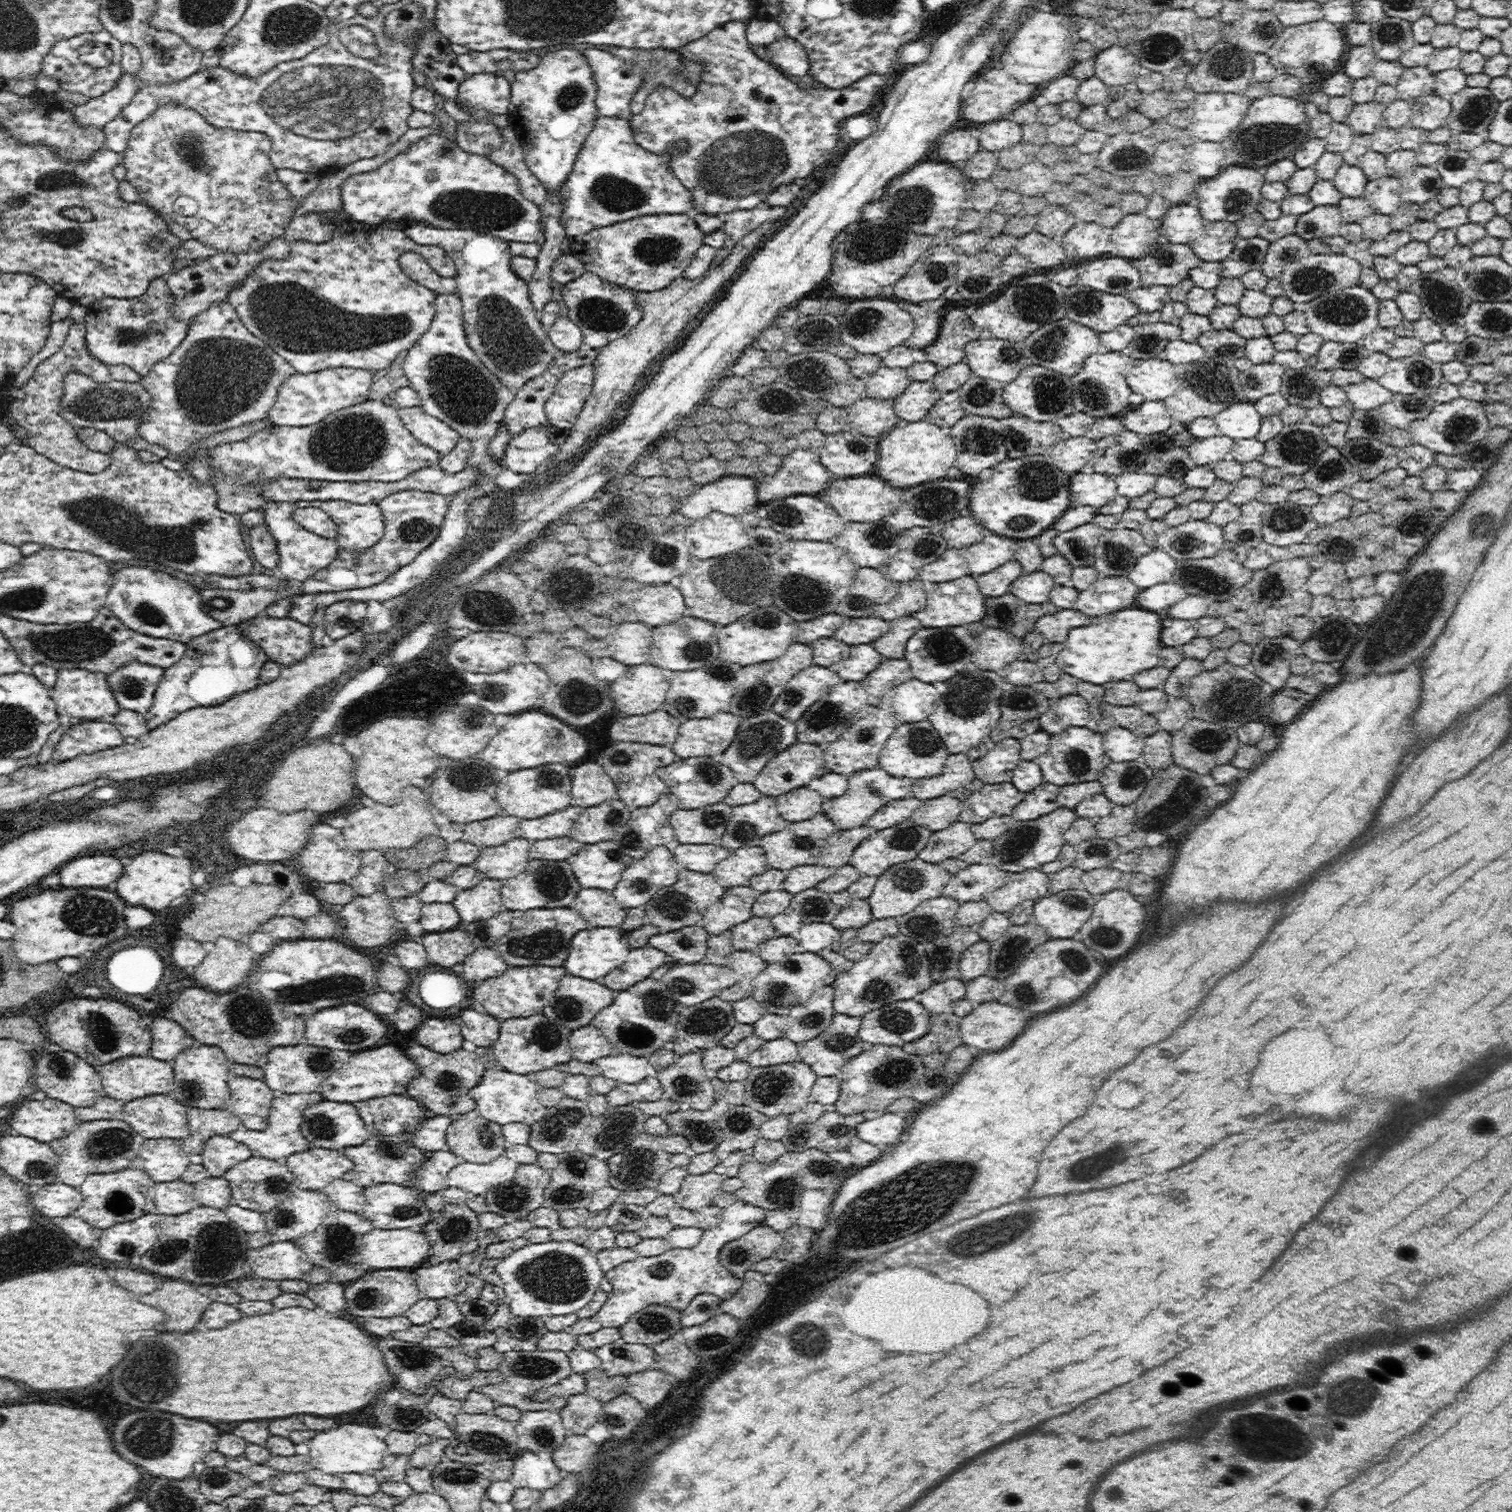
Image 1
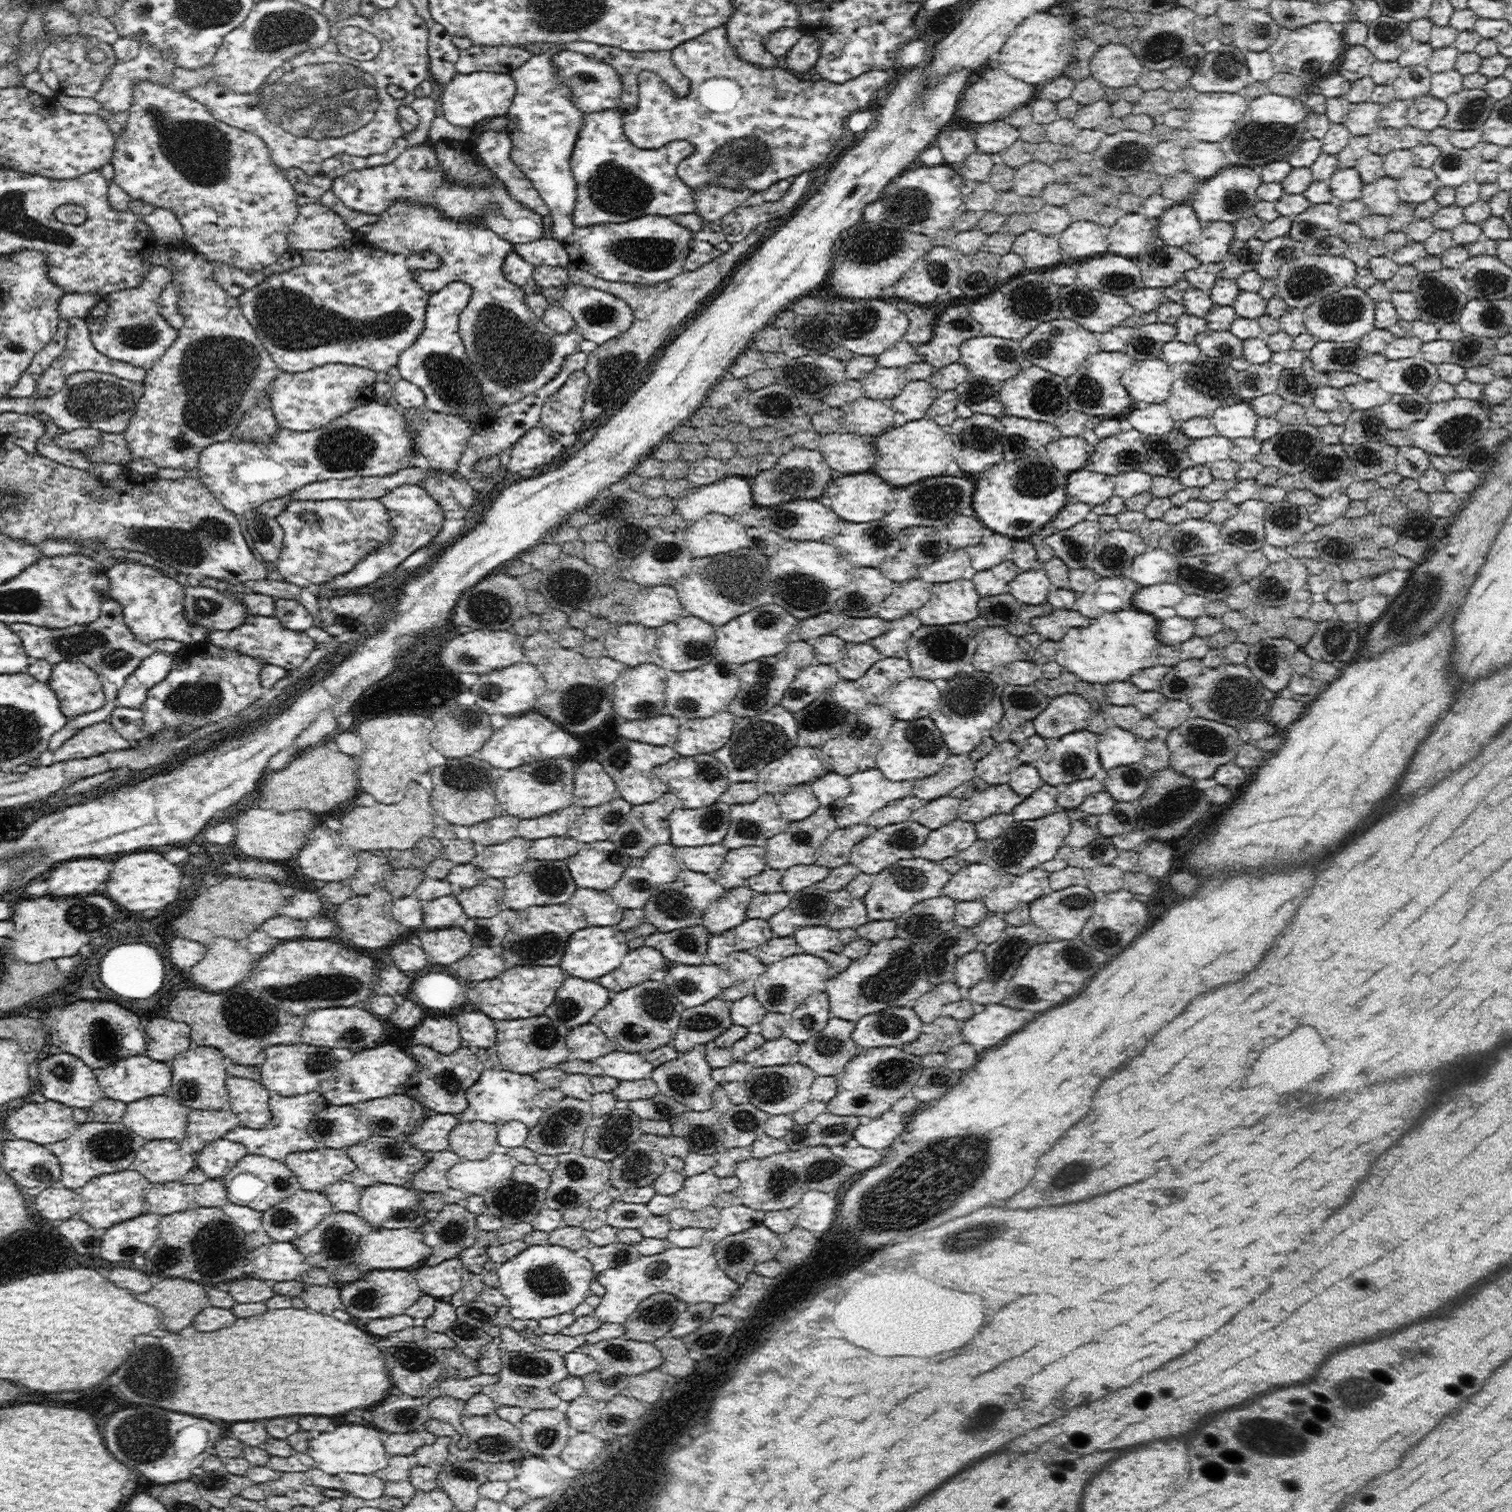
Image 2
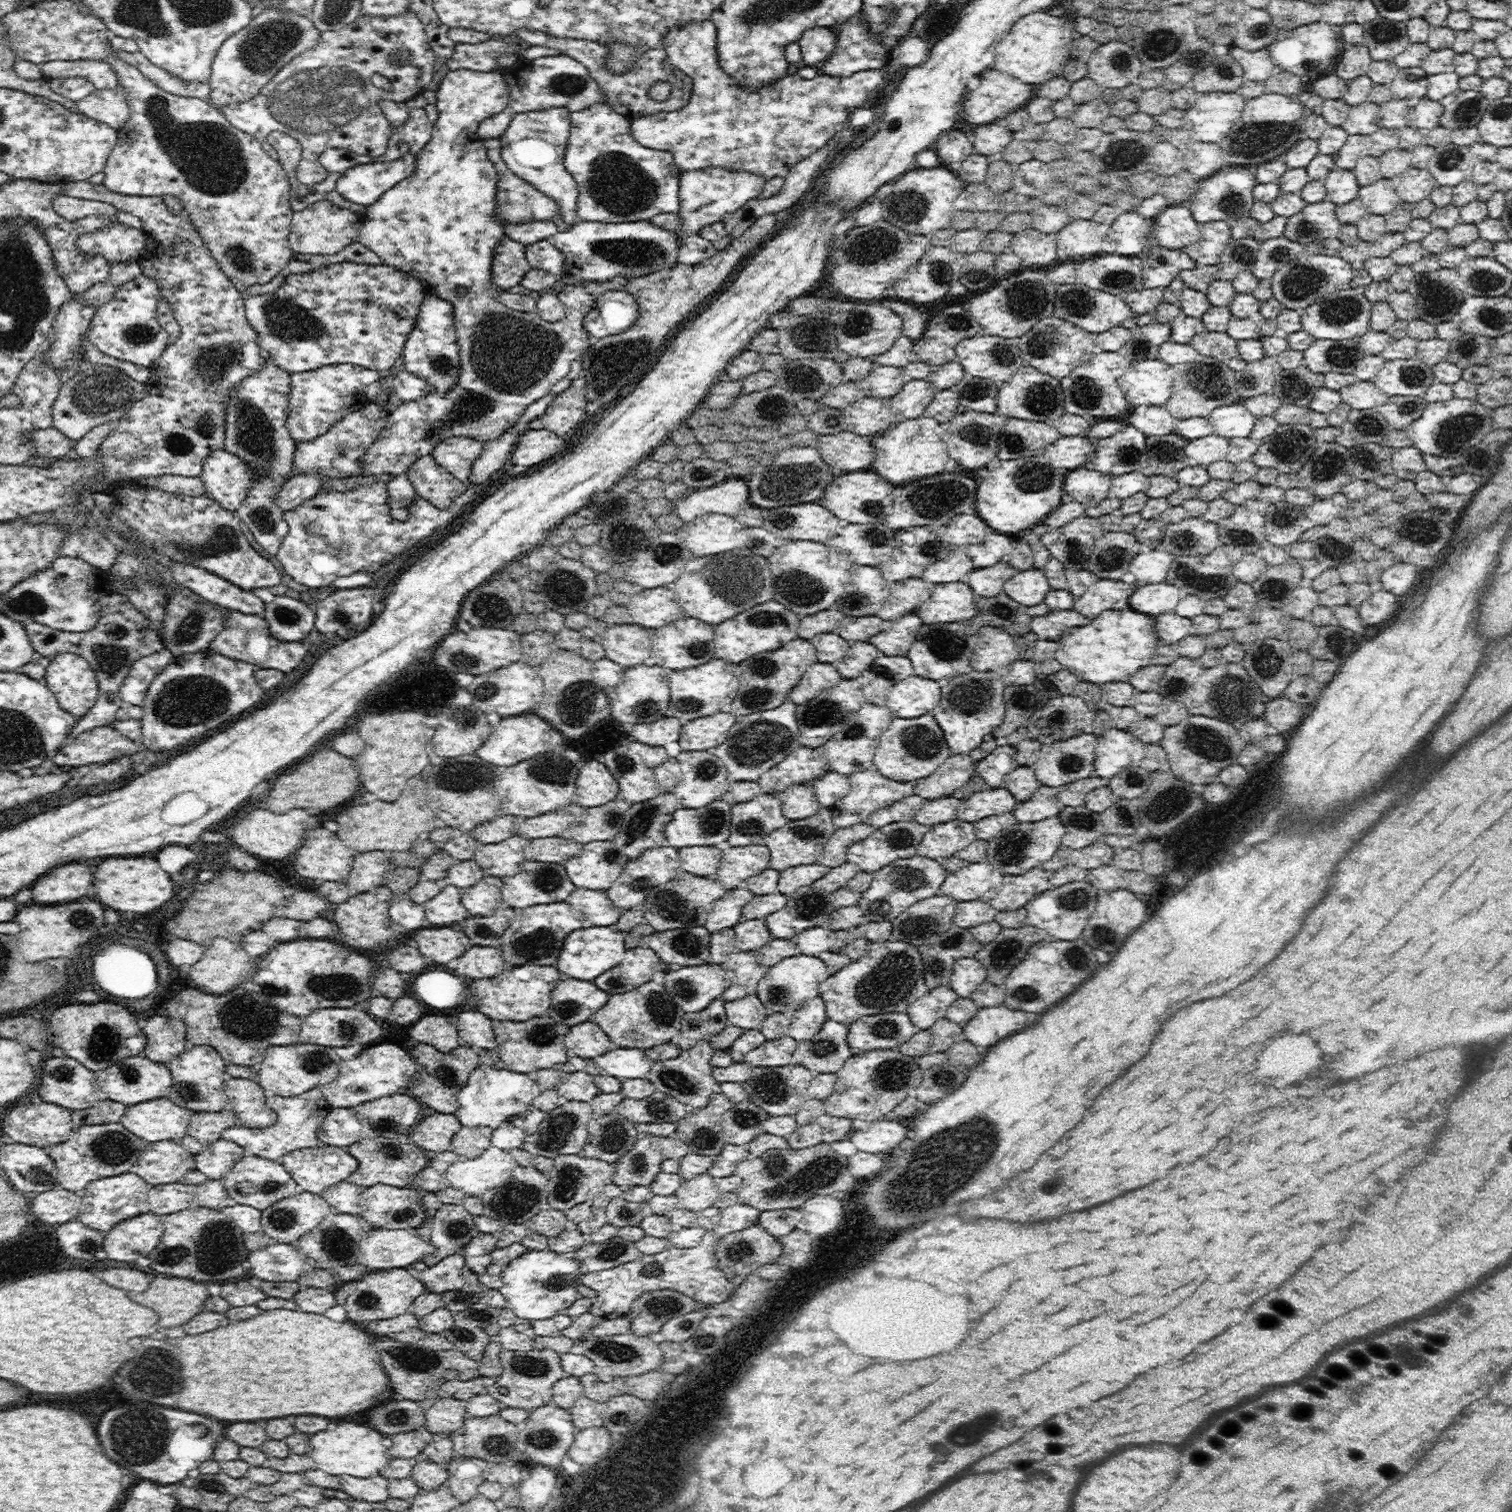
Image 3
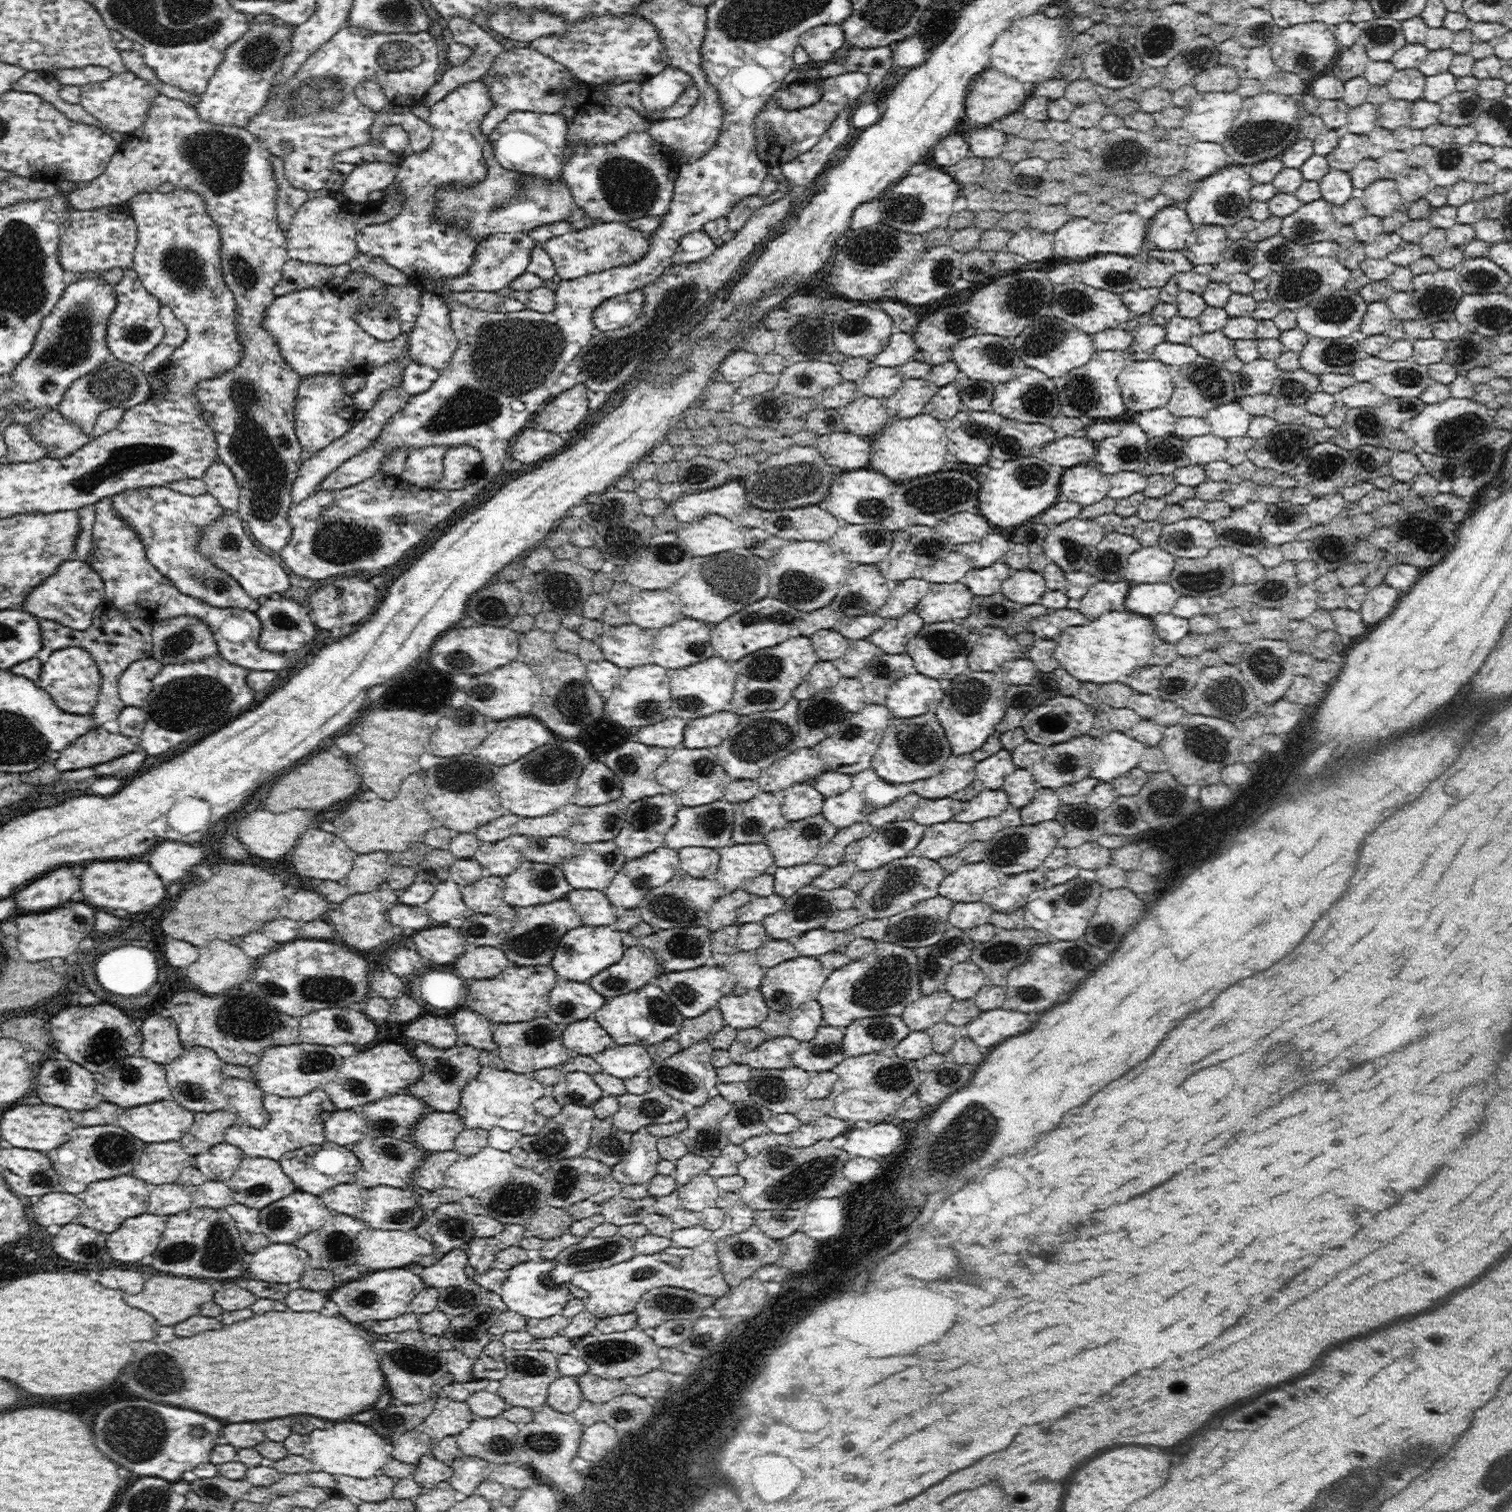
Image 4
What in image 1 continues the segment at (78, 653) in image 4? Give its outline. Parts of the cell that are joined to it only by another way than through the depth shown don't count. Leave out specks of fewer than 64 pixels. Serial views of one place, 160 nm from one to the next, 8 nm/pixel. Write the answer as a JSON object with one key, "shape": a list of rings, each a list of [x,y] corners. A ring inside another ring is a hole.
{"shape":[[[62,668],[58,671],[52,698],[59,715],[66,714],[75,720],[103,720],[105,715],[114,717],[120,708],[104,673],[90,672],[83,668]]]}

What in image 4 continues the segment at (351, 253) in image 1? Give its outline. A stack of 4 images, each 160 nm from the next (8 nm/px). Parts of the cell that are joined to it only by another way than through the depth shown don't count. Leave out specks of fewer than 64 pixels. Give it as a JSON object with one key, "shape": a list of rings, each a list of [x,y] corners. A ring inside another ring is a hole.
{"shape":[[[353,272],[342,284],[330,284],[326,288],[303,288],[277,296],[264,311],[262,324],[264,330],[274,337],[286,362],[302,379],[340,373],[367,376],[374,368],[396,360],[404,350],[412,327],[420,316],[422,293],[417,283],[392,286]],[[377,300],[382,305],[390,305],[400,315],[401,331],[394,340],[378,341],[352,317],[360,310],[372,308]]]}

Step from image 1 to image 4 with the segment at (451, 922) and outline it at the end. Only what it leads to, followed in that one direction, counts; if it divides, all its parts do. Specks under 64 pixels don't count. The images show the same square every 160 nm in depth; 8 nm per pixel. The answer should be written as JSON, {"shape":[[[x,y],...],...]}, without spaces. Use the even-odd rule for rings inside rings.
{"shape":[[[452,878],[435,885],[432,898],[425,902],[425,909],[432,920],[432,925],[446,924],[452,918],[464,919],[471,913],[466,906],[461,888]]]}

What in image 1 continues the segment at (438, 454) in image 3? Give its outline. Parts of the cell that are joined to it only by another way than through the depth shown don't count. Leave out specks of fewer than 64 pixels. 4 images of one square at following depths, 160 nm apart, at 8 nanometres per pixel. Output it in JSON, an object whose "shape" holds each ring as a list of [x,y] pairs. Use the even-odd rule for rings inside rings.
{"shape":[[[421,406],[400,408],[399,417],[416,440],[438,451],[440,458],[446,456],[461,439],[459,432],[439,418],[426,414]]]}

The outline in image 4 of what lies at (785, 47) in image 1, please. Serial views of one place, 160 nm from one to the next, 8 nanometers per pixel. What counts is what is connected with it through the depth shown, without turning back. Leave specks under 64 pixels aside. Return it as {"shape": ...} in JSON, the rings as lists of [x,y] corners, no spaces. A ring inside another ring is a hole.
{"shape":[[[822,24],[801,36],[799,44],[811,60],[818,64],[832,61],[846,47],[843,28],[838,24]]]}

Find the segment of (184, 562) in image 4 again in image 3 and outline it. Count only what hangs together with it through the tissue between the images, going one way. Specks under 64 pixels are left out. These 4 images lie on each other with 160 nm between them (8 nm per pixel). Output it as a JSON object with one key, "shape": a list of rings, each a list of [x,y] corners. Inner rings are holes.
{"shape":[[[170,561],[172,565],[166,567],[181,587],[190,589],[209,603],[220,607],[264,617],[265,603],[252,592],[198,566]]]}

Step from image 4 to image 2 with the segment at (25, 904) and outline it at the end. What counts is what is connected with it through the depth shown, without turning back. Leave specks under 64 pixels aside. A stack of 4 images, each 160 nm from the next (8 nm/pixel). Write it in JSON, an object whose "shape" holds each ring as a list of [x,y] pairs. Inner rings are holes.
{"shape":[[[100,858],[70,860],[58,866],[48,876],[48,894],[52,896],[72,896],[72,894],[90,894],[98,884],[108,880],[108,864]]]}

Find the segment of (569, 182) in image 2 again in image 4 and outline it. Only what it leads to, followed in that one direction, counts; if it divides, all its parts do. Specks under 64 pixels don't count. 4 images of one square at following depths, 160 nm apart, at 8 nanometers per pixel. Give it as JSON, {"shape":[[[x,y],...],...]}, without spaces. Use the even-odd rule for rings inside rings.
{"shape":[[[514,111],[502,120],[496,130],[488,135],[497,162],[510,171],[560,180],[563,177],[564,153],[566,151],[566,132],[568,125],[560,113],[548,114],[532,111]]]}

